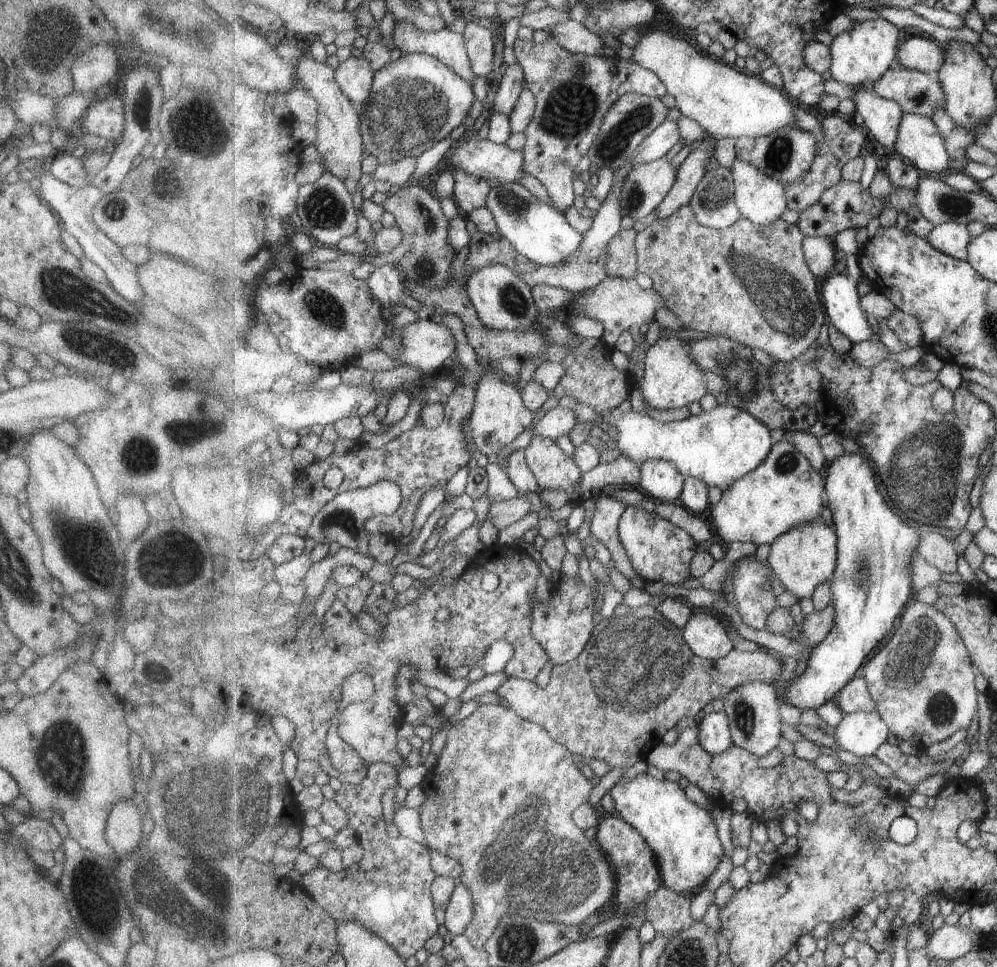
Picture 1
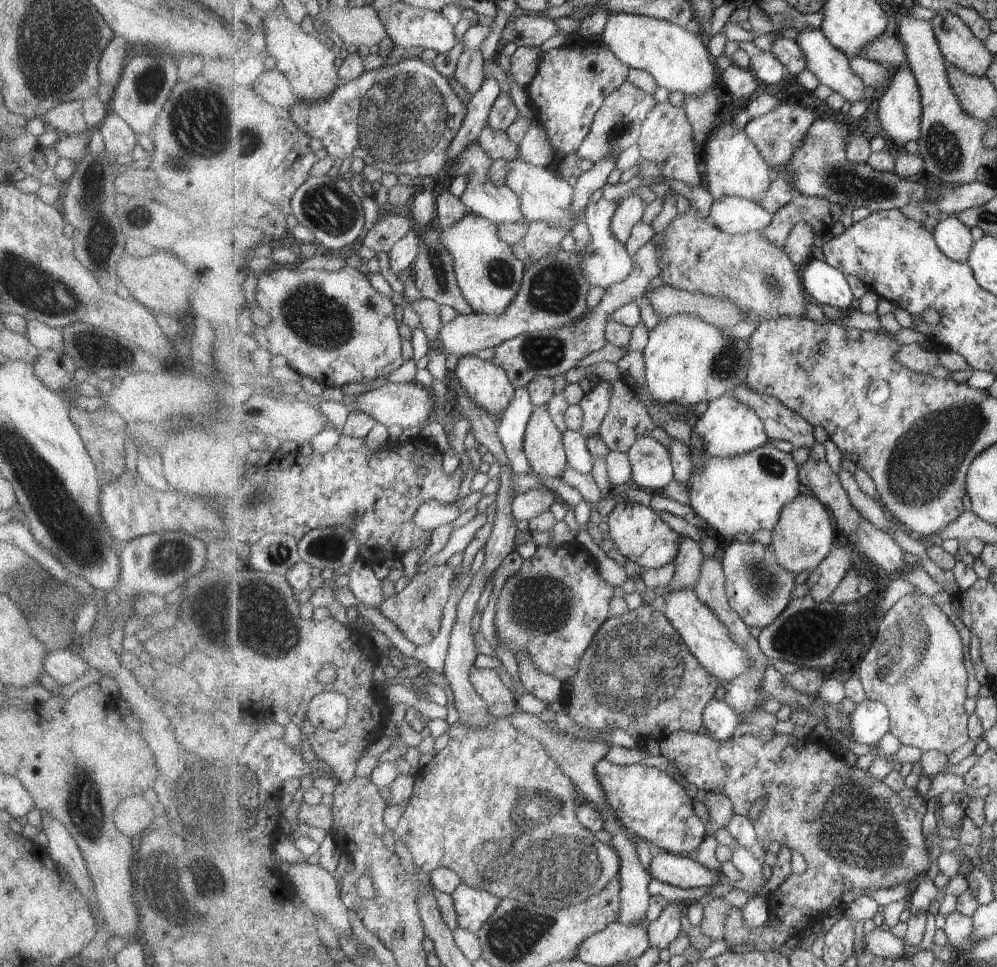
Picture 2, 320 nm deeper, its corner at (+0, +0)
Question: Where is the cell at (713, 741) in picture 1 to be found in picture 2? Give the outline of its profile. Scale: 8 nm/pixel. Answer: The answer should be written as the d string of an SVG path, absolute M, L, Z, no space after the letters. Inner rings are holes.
M714 698L704 710L704 731L720 741L730 739L735 728L739 726L738 715L738 712L724 699Z

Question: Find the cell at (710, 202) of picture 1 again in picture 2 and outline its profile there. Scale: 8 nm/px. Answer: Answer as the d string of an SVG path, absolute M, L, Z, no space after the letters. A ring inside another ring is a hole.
M721 196L713 203L710 219L722 231L736 235L751 231L763 232L772 223L774 214L755 201Z

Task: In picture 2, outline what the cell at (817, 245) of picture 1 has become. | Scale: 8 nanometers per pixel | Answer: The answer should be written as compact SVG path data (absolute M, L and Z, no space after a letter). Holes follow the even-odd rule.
M803 221L797 223L787 237L784 249L800 270L813 258L813 243L816 236L813 226Z

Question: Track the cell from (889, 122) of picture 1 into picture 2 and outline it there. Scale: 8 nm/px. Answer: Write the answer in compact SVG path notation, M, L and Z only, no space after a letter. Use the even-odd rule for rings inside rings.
M822 28L805 29L796 41L807 57L808 70L822 84L843 93L851 103L865 98L866 82L851 68L848 54L837 48Z

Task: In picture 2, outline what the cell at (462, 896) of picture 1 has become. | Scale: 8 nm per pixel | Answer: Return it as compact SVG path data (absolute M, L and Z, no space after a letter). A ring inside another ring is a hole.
M463 882L455 889L452 897L460 926L476 934L490 920L501 902L497 895Z

